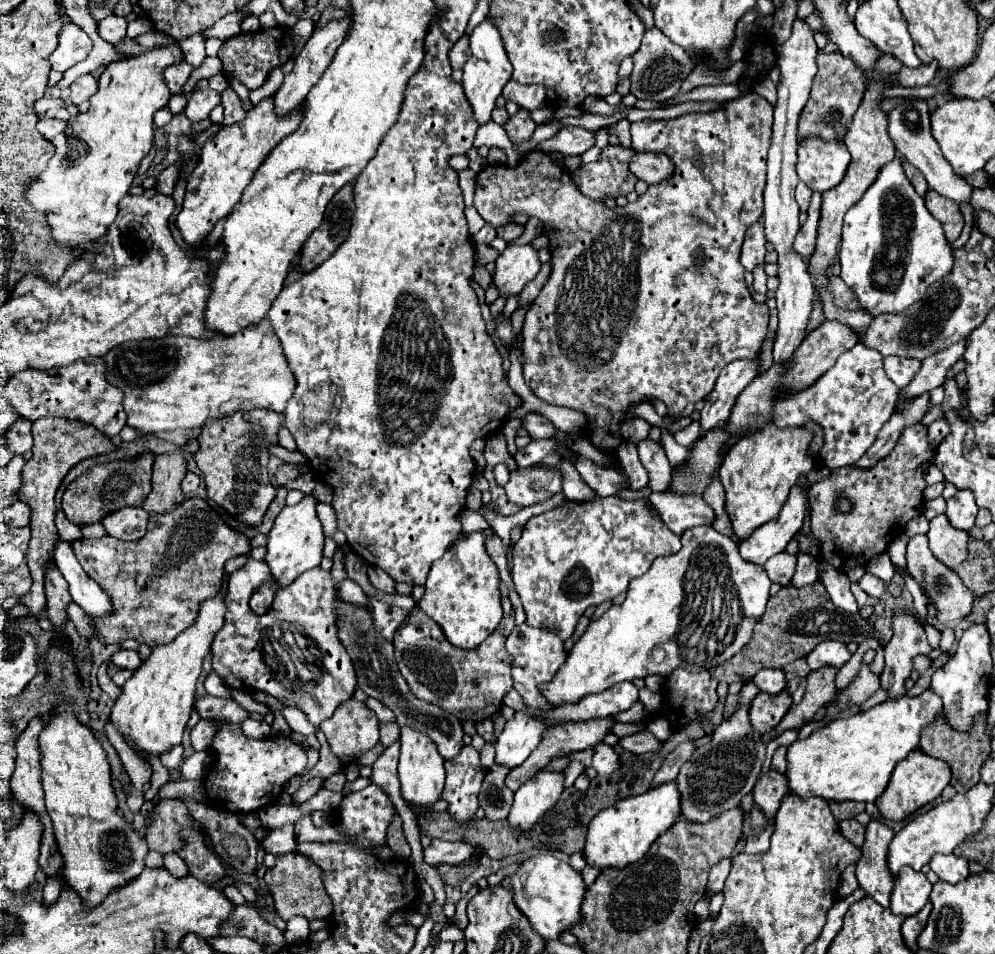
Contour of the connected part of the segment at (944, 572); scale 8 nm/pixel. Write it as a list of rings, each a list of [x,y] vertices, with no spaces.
[[[915,536],[909,540],[909,544],[907,544],[907,568],[909,568],[909,574],[923,588],[925,596],[929,598],[929,604],[933,604],[937,608],[939,622],[957,622],[971,612],[973,592],[963,584],[963,580],[957,576],[957,572],[953,572],[951,568],[947,568],[941,560],[937,560],[933,556],[929,542],[927,542],[927,536]]]

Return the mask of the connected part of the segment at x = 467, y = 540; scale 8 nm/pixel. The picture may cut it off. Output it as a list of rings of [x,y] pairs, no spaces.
[[[493,528],[471,532],[457,540],[443,558],[439,558],[427,578],[421,610],[431,616],[445,632],[447,640],[459,648],[477,648],[501,622],[501,594],[499,594],[499,568],[487,554],[487,540],[495,536]]]

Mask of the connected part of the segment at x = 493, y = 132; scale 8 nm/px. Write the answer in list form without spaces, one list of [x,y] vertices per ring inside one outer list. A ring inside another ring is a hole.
[[[493,120],[485,122],[483,126],[479,126],[473,146],[475,146],[475,148],[479,148],[479,146],[499,146],[499,148],[505,150],[505,154],[507,154],[507,164],[509,164],[509,168],[515,168],[515,166],[521,162],[521,154],[515,152],[511,140],[507,140],[505,128],[499,126],[499,124],[493,122]]]

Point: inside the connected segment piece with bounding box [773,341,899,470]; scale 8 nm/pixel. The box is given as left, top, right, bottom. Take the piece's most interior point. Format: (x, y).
(854, 399)

